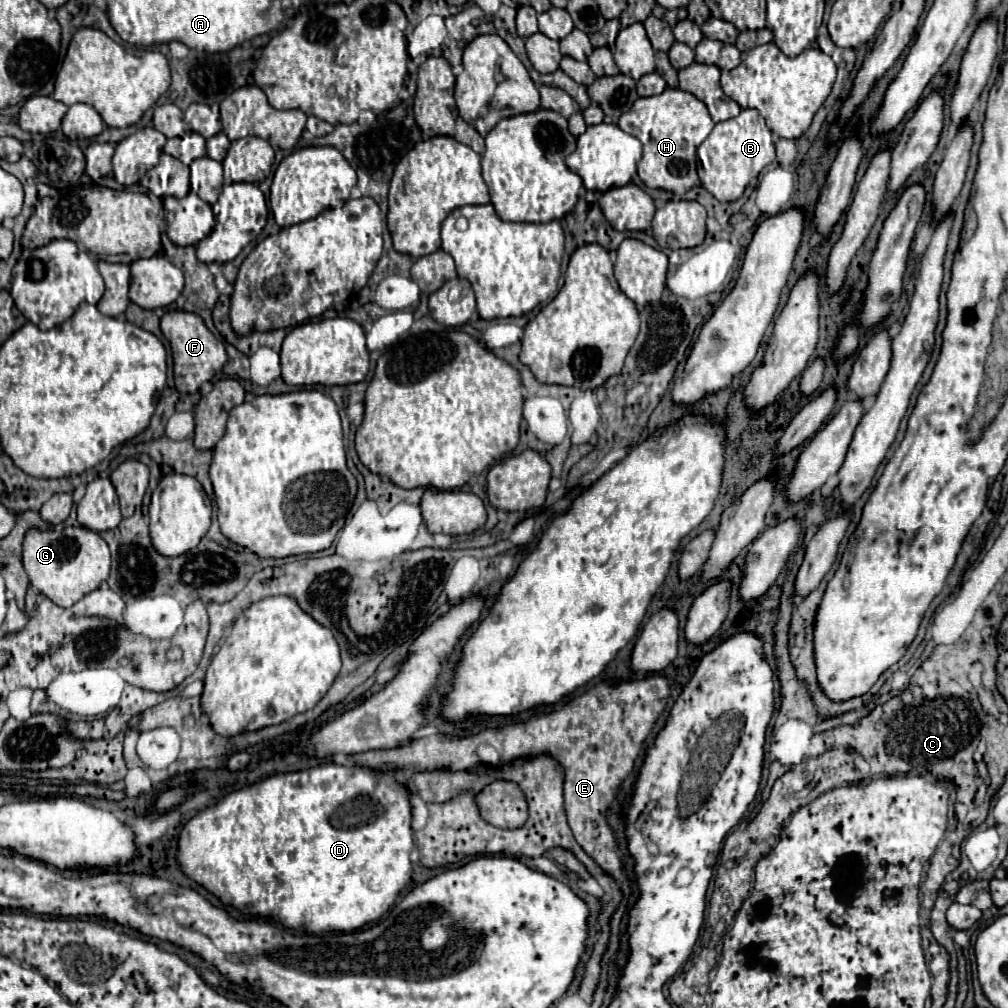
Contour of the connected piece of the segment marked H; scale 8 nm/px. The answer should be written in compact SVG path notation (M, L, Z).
M668 87L656 97L640 97L630 111L620 115L618 127L642 143L638 177L646 187L684 195L698 183L696 149L714 129L714 121L710 119L706 105L692 93Z

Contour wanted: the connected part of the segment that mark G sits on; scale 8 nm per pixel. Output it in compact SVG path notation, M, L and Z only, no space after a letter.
M30 527L22 543L22 563L30 585L60 607L72 607L80 597L98 589L110 575L110 553L106 541L86 527Z

